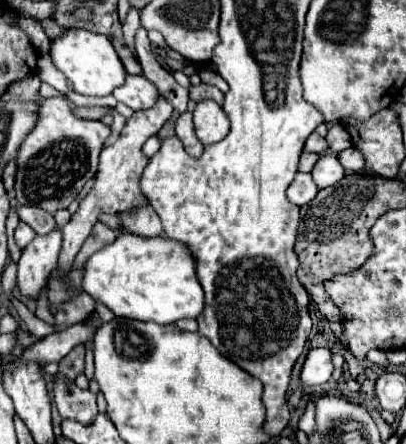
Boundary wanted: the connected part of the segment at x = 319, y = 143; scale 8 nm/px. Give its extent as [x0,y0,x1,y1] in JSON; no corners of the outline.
[304,133,328,153]

